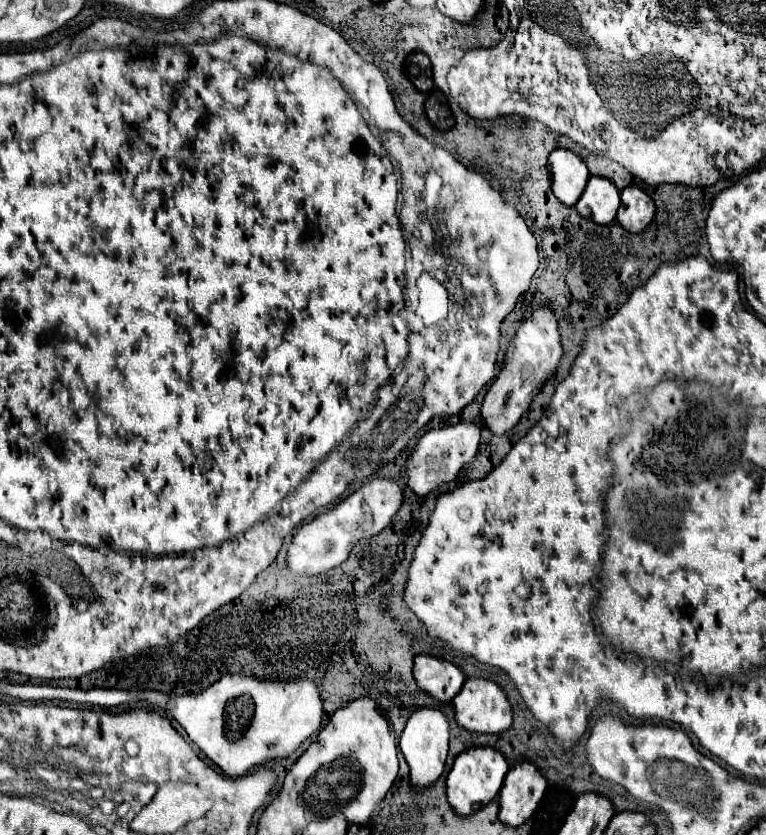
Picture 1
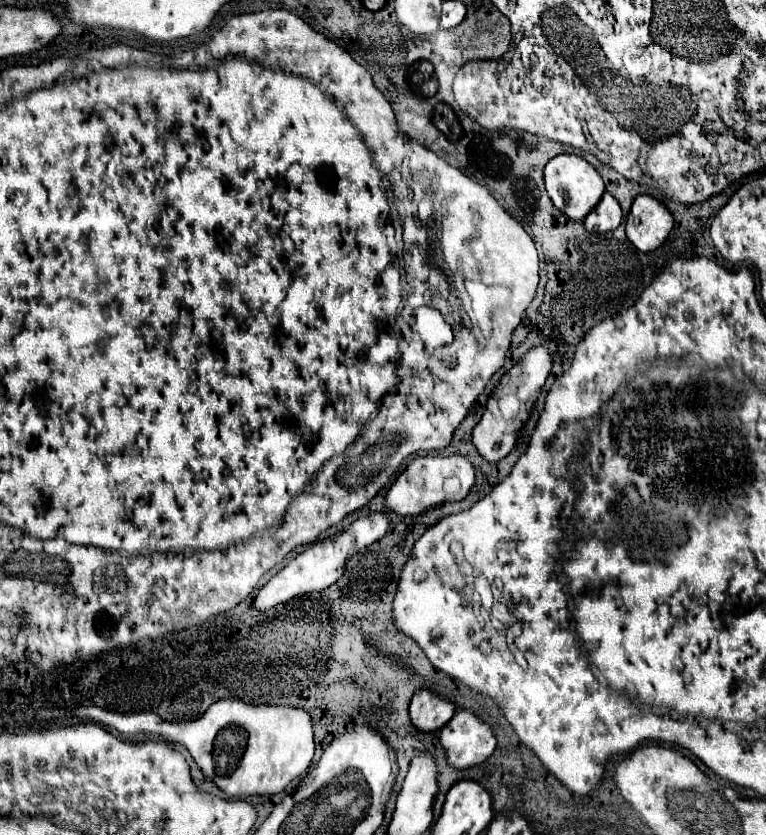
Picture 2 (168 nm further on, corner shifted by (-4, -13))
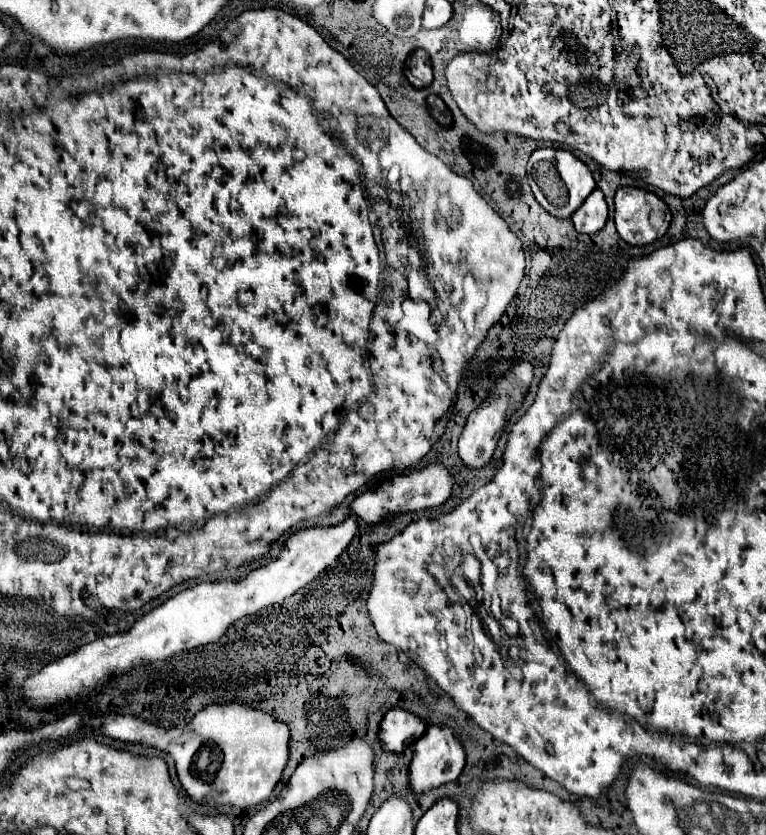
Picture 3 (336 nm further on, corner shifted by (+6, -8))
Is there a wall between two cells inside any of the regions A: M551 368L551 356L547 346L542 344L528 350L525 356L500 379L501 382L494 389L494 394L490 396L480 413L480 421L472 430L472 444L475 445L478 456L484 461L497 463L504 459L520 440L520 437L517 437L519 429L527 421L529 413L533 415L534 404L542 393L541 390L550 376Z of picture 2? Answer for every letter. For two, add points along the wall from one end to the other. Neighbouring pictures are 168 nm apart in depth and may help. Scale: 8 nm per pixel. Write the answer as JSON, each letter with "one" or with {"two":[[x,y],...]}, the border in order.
{"A":"one"}

